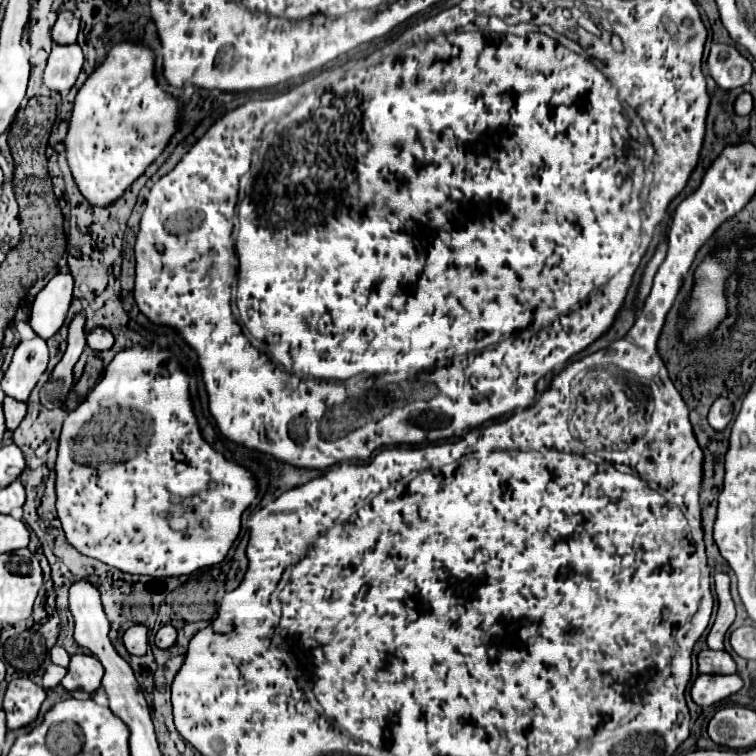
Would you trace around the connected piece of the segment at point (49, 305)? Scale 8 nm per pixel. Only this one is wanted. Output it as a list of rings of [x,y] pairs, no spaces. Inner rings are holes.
[[[58,272],[36,296],[32,304],[32,316],[30,316],[30,326],[32,330],[48,340],[52,338],[58,328],[66,320],[66,312],[72,302],[72,288],[74,288],[74,278],[70,272]]]

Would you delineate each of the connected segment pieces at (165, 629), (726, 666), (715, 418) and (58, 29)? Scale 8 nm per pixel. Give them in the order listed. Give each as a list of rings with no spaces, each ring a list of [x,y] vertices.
[[[162,626],[162,628],[158,630],[154,642],[156,642],[156,646],[162,648],[162,650],[172,648],[174,642],[176,642],[176,630],[174,630],[174,626]]]
[[[706,648],[698,654],[698,670],[704,674],[732,674],[736,672],[736,664],[728,652]]]
[[[718,398],[712,408],[710,408],[710,414],[708,414],[708,422],[714,430],[722,432],[728,422],[732,420],[732,402],[728,398]]]
[[[62,10],[58,14],[56,24],[52,26],[52,40],[56,44],[60,44],[60,46],[74,44],[76,42],[76,36],[78,36],[78,26],[80,26],[80,20],[72,12]]]

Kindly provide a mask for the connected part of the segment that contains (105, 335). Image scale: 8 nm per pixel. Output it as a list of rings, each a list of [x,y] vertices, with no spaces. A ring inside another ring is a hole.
[[[94,328],[86,334],[86,340],[88,340],[88,346],[94,350],[94,352],[104,352],[104,350],[110,350],[112,344],[114,344],[114,336],[108,328]]]

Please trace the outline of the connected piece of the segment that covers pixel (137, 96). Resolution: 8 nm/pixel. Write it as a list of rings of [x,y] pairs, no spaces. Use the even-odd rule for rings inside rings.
[[[130,42],[116,46],[80,88],[70,118],[66,156],[82,196],[96,206],[120,198],[166,148],[178,120],[180,102],[166,96],[154,80],[152,50]]]

